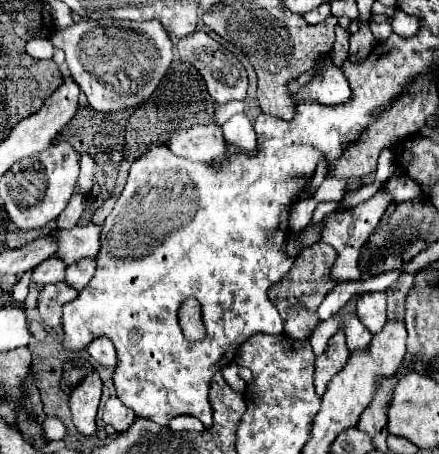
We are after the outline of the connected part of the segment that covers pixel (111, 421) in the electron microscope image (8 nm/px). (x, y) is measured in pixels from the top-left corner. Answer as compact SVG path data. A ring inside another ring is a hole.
M110 397L104 405L104 415L102 415L102 421L106 425L112 425L118 433L124 431L126 427L130 427L134 423L134 411L132 409L126 409L126 405L122 405L118 401L118 397Z

